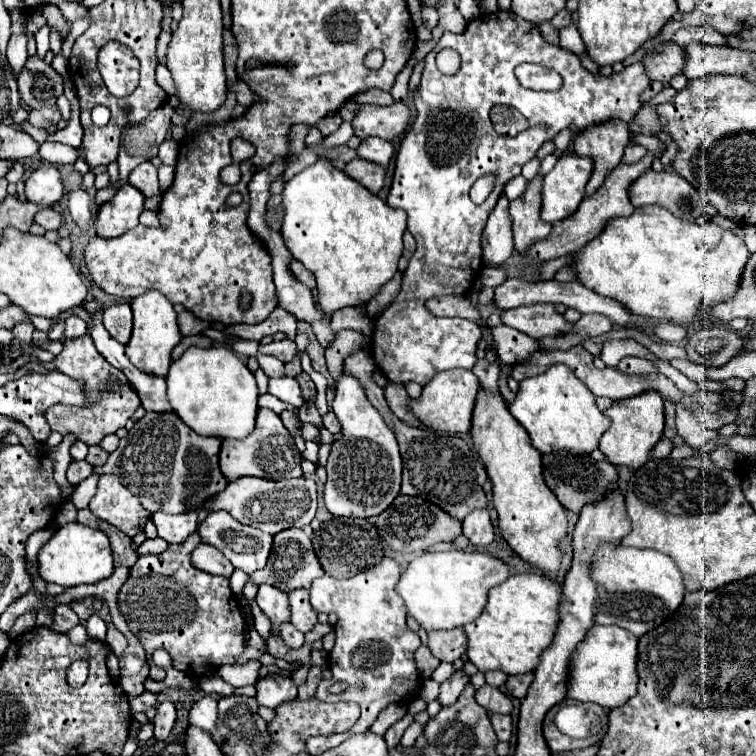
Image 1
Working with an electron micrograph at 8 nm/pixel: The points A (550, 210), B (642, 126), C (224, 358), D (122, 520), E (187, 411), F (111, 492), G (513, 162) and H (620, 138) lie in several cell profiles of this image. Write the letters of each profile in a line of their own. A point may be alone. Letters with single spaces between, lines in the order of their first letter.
A
B
C E
D F
G
H

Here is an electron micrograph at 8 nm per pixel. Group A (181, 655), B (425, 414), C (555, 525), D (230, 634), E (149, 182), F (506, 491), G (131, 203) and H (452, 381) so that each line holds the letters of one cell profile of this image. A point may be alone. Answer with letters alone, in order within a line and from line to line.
A D
B H
C F
E
G

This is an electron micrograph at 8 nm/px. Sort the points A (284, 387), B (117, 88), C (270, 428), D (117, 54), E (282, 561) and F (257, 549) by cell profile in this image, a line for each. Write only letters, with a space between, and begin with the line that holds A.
A
B D
C
E
F

